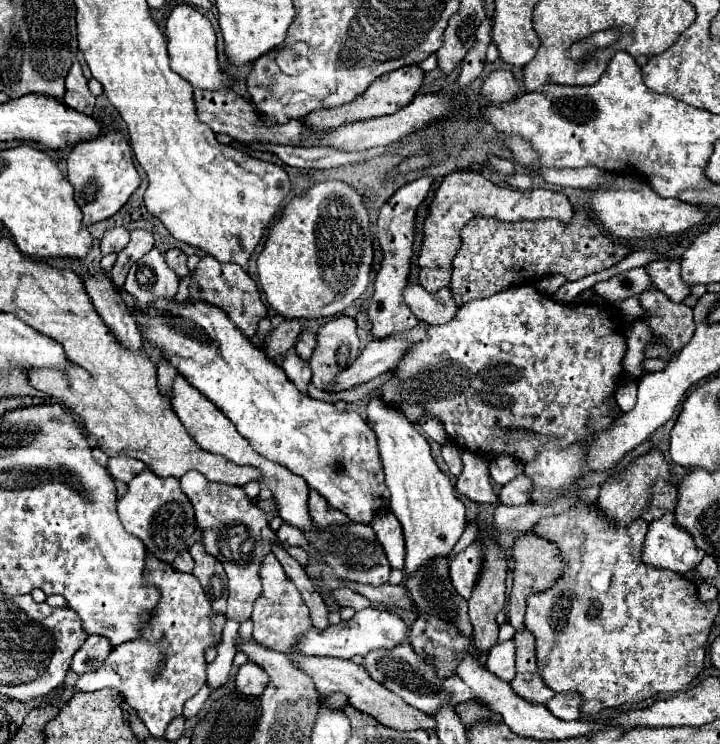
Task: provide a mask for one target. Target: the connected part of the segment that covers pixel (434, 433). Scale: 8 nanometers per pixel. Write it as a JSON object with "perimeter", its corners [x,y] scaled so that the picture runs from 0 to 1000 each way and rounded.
{"perimeter":[[[592,560],[589,566],[583,566],[583,574],[589,577],[589,582],[592,582],[600,593],[606,593],[606,595],[611,595],[611,598],[622,595],[622,585],[619,585],[617,574],[611,574],[611,569],[608,569],[606,563]]]}

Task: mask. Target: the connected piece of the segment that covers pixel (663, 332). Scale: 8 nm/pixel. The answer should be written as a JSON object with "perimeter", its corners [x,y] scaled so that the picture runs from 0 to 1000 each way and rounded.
{"perimeter":[[[914,388],[894,391],[894,397],[886,397],[886,405],[897,418],[892,429],[908,442],[914,453],[919,453],[919,461],[933,466],[933,474],[942,474],[958,458],[967,442],[961,413],[931,405]]]}

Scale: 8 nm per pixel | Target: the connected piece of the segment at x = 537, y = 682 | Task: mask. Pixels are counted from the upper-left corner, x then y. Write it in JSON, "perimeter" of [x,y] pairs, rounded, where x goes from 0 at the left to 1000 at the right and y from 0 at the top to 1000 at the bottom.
{"perimeter":[[[733,845],[717,848],[713,856],[717,870],[717,910],[708,915],[711,926],[736,945],[758,945],[769,931],[753,915],[744,897],[742,853]]]}

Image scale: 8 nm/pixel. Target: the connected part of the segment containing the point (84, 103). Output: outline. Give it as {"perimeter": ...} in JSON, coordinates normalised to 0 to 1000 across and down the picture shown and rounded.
{"perimeter":[[[108,82],[100,87],[100,93],[92,103],[92,128],[86,136],[89,136],[89,141],[94,141],[103,149],[117,152],[117,155],[128,155],[128,149],[131,149],[133,130],[125,125],[119,103],[114,101],[114,90]]]}

